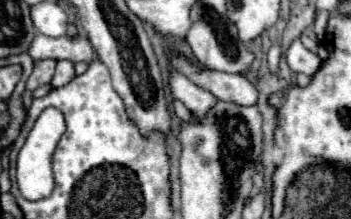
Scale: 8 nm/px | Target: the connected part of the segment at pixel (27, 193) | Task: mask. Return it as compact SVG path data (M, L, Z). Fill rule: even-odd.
M46 108L34 128L30 130L24 146L20 148L18 154L18 166L16 166L16 176L18 176L18 188L22 192L24 198L28 200L42 200L46 196L52 194L54 188L54 176L52 176L52 154L62 138L62 134L66 132L66 124L64 124L64 116L58 108Z

